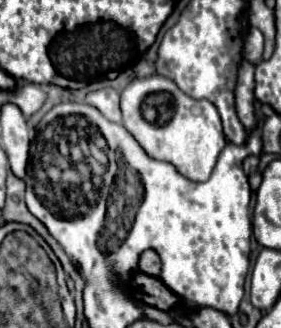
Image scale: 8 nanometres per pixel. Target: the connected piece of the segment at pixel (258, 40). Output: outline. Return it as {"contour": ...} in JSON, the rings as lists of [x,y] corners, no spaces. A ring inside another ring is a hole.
{"contour":[[[250,28],[244,40],[244,58],[250,60],[252,64],[258,64],[262,60],[262,50],[264,50],[264,36],[258,28]]]}

